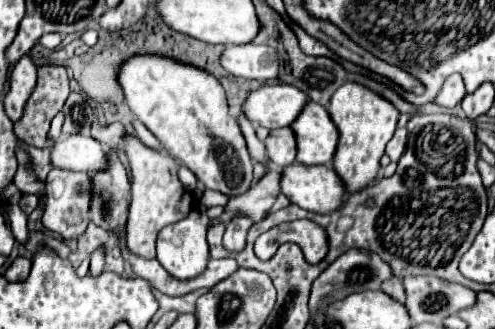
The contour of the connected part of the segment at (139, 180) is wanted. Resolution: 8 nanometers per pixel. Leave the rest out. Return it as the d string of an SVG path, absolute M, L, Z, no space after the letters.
M124 134L124 150L132 172L132 202L126 222L126 246L134 256L144 260L156 258L156 236L160 228L188 216L188 208L194 208L194 198L186 198L186 188L178 178L180 164L164 150L154 150L142 144L134 134Z

